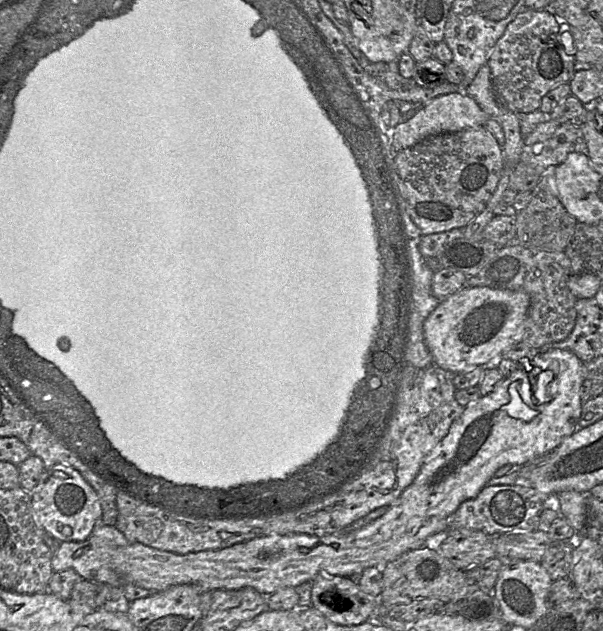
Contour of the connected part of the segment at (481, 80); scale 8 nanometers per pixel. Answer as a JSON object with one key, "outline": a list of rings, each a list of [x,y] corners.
{"outline":[[[487,63],[479,69],[473,81],[463,91],[479,104],[489,118],[498,118],[502,111],[506,110],[496,101],[491,82],[491,71]]]}

